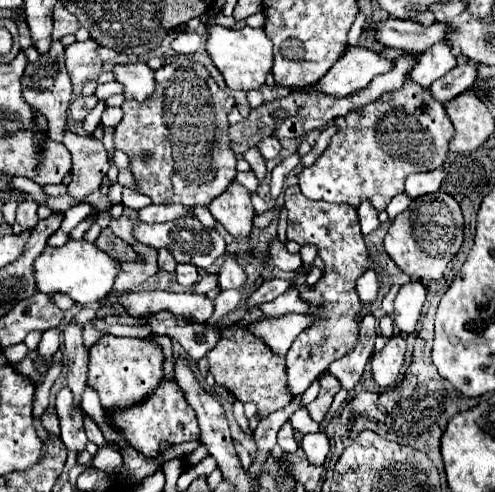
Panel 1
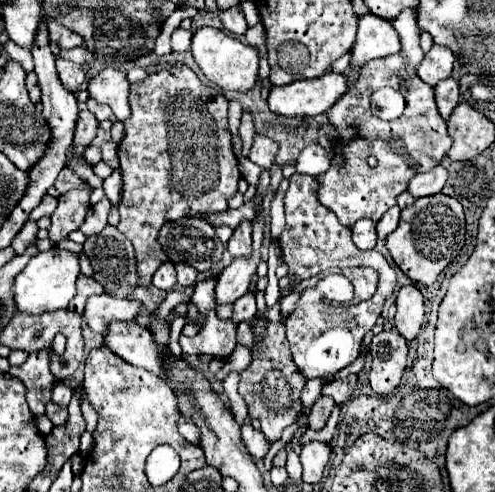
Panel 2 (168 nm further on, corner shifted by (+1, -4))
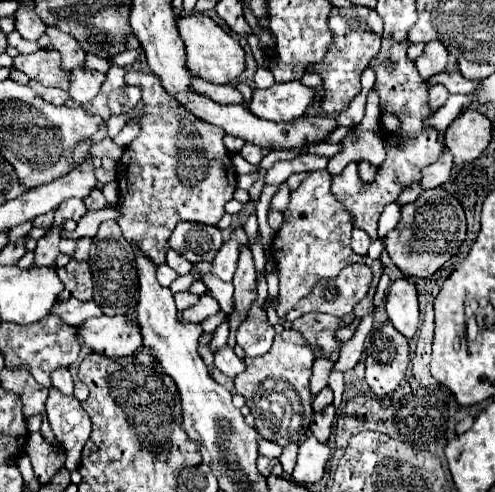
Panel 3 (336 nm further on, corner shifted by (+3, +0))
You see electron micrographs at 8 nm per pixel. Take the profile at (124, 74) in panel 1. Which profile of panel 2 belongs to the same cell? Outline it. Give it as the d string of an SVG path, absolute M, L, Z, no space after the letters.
M104 68L92 78L88 92L100 104L108 104L118 120L126 120L130 116L130 82L126 78L126 72Z

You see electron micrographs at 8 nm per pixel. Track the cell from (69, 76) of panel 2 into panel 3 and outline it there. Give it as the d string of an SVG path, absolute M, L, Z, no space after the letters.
M38 50L28 56L18 54L14 58L14 68L44 86L56 86L62 90L68 88L68 72L60 68L60 54L54 50Z

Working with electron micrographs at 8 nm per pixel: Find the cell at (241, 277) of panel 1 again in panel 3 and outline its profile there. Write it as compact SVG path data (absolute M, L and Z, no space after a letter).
M224 322L216 332L214 332L214 338L210 342L210 350L212 354L216 354L220 348L226 346L226 340L228 340L228 322Z

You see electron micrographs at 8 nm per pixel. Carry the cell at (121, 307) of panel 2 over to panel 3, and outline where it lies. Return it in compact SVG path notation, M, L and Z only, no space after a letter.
M70 298L70 300L58 300L50 314L56 314L60 316L68 326L78 326L80 322L88 320L88 318L94 318L94 316L100 316L102 310L92 302L92 300L86 300L86 302L80 302L76 298Z

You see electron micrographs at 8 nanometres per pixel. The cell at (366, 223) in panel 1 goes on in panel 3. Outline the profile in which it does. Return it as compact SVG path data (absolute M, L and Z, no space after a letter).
M354 228L354 232L352 232L352 250L354 250L354 254L366 256L368 246L370 246L370 238L368 238L368 234L362 232L362 230L358 230L358 228Z

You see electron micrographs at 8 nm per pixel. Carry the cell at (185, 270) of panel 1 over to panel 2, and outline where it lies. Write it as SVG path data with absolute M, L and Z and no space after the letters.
M176 264L176 274L178 274L178 284L182 288L188 288L188 286L196 284L198 272L194 268L190 268L188 264Z

